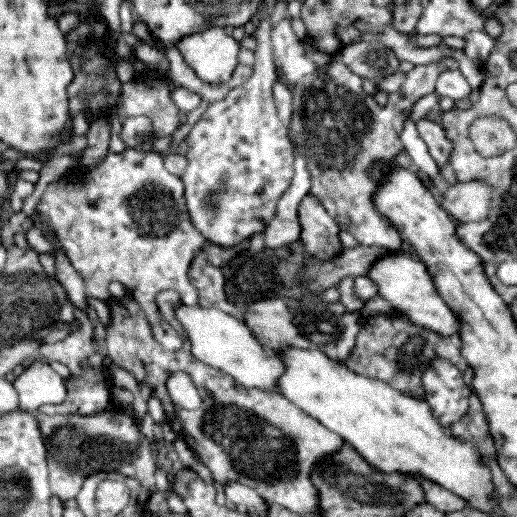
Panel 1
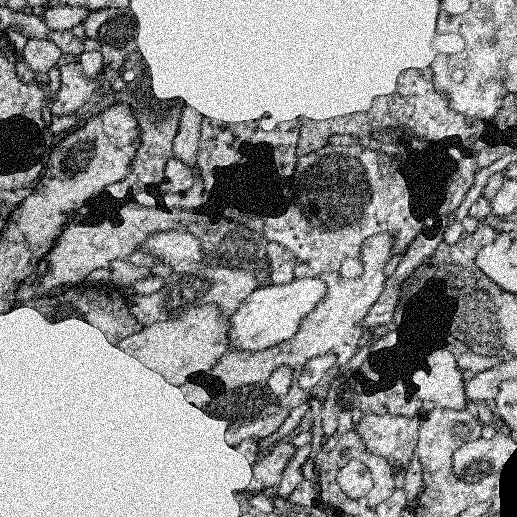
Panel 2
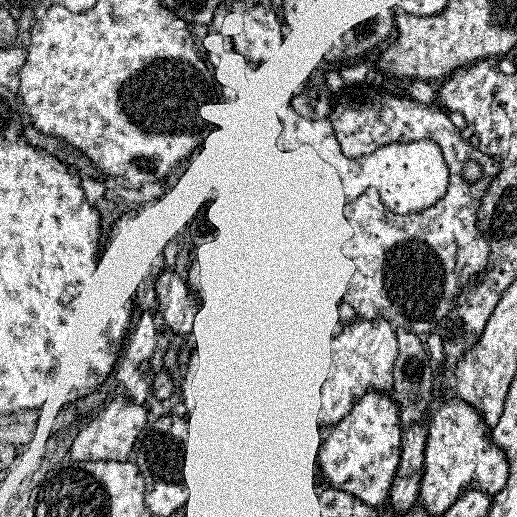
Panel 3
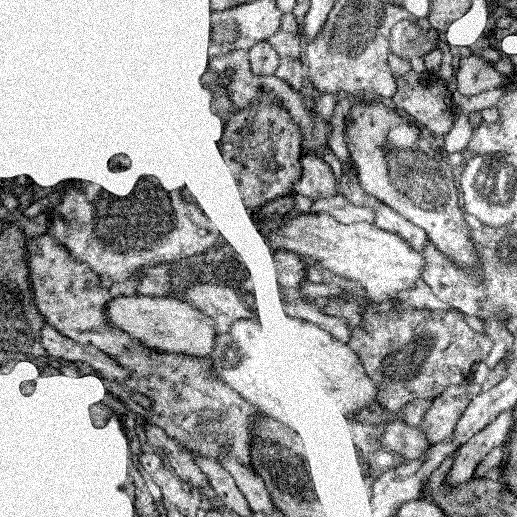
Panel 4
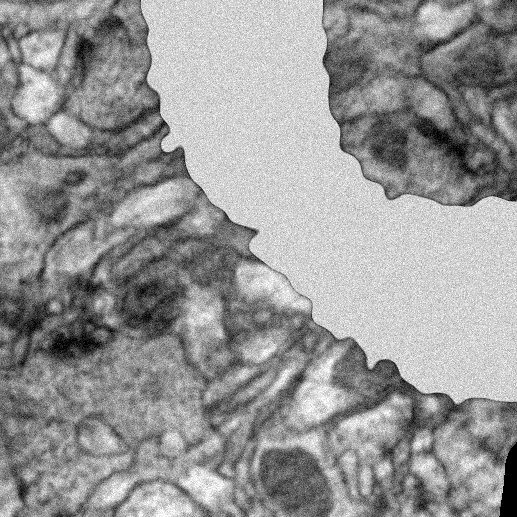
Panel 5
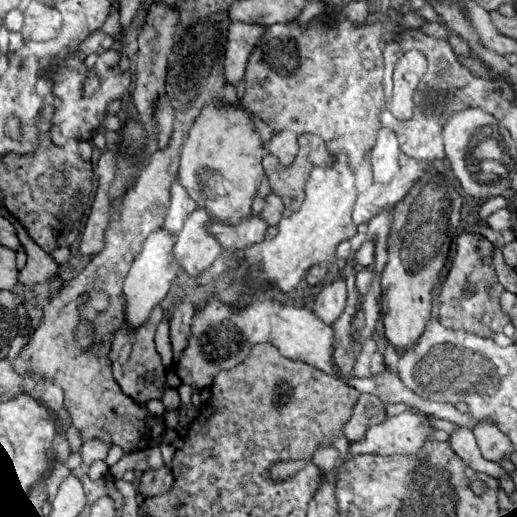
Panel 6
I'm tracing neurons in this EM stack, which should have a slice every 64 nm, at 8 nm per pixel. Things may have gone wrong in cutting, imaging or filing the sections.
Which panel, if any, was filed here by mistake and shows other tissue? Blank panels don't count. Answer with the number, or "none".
3

